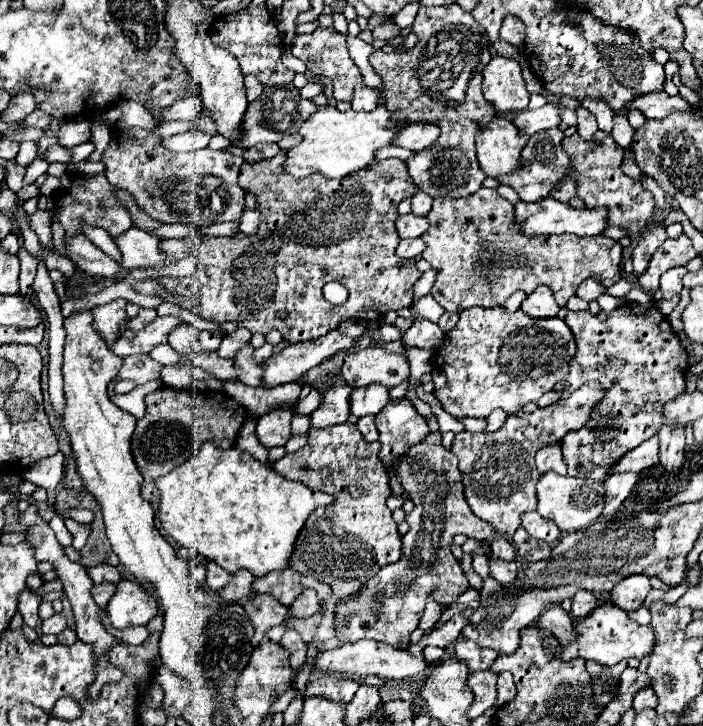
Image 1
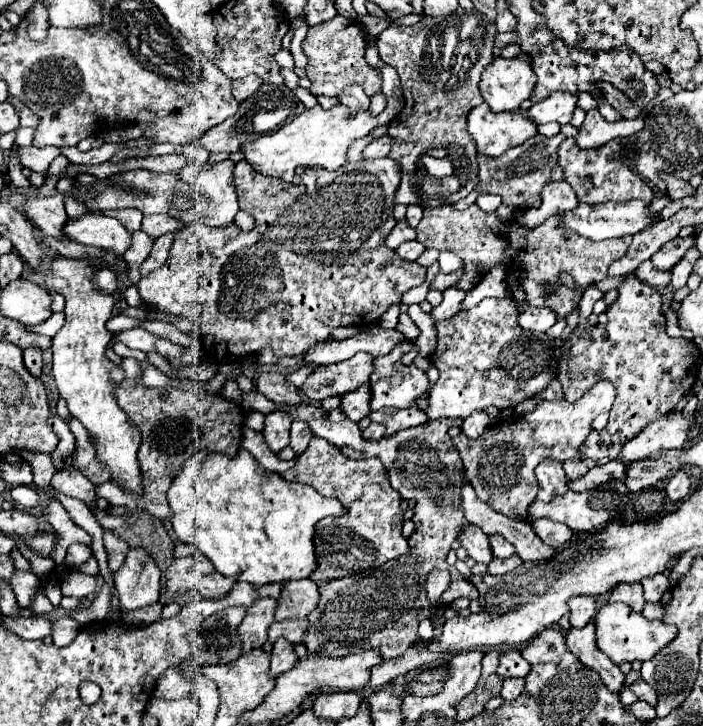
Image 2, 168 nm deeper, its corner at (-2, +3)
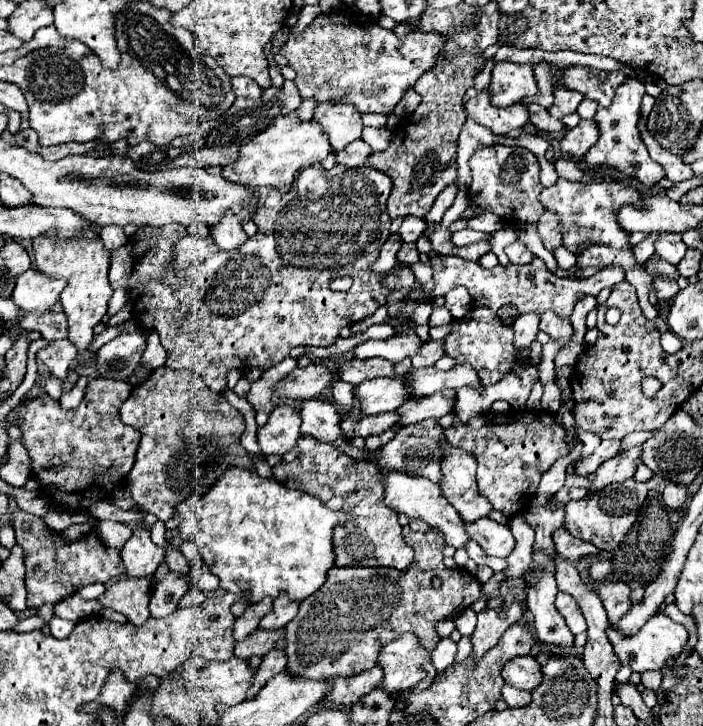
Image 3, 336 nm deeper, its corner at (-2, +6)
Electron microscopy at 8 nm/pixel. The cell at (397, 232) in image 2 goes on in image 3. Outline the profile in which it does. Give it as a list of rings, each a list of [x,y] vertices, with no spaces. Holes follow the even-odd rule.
[[[391,234],[387,238],[387,242],[383,244],[383,248],[381,248],[377,264],[373,264],[373,270],[375,272],[389,272],[395,266],[395,262],[397,262],[397,250],[401,248],[401,244],[403,244],[401,236],[399,234]]]

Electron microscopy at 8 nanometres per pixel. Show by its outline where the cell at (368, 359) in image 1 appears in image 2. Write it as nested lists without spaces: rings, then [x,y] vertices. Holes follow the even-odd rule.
[[[357,353],[357,357],[351,357],[349,361],[315,367],[307,381],[301,385],[301,391],[315,401],[349,393],[369,379],[373,371],[371,361],[373,357],[367,353]]]

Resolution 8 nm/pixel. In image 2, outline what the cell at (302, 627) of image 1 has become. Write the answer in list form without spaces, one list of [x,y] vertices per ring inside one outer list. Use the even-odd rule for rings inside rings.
[[[285,619],[281,623],[273,623],[269,627],[269,643],[275,643],[279,637],[285,637],[291,643],[301,643],[301,637],[305,637],[305,625],[307,619]]]

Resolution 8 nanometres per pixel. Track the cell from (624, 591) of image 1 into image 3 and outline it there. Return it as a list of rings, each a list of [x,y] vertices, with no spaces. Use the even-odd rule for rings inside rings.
[[[607,580],[607,582],[601,582],[595,590],[607,610],[607,616],[609,616],[609,622],[611,624],[617,624],[625,612],[631,610],[631,600],[629,600],[629,594],[631,594],[631,588],[629,584],[625,582],[617,582],[617,580]]]

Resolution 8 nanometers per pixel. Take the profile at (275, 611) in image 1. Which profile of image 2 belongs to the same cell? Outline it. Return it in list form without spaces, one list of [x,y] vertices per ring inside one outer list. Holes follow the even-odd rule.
[[[267,597],[267,599],[257,599],[247,609],[245,619],[237,627],[241,645],[243,645],[243,653],[263,647],[263,643],[267,641],[267,629],[275,621],[275,607],[277,607],[277,599]]]

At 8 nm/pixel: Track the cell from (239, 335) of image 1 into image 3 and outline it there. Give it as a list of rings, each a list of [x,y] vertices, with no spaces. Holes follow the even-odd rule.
[[[233,466],[217,480],[227,480],[227,488],[219,490],[219,486],[211,486],[203,496],[191,494],[185,502],[177,504],[177,514],[181,518],[179,536],[199,546],[205,564],[219,578],[221,588],[227,592],[249,590],[249,602],[259,602],[263,596],[277,598],[279,590],[285,590],[293,600],[303,600],[319,590],[335,560],[331,544],[333,526],[345,524],[349,514],[329,510],[319,498],[313,498],[313,494],[289,490],[277,480],[257,476],[255,470],[241,470],[239,466]]]

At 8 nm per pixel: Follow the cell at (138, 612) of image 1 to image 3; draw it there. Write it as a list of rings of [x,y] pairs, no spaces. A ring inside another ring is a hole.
[[[135,528],[133,536],[125,542],[121,550],[121,560],[125,564],[127,576],[151,578],[165,558],[165,550],[151,542],[149,528]]]

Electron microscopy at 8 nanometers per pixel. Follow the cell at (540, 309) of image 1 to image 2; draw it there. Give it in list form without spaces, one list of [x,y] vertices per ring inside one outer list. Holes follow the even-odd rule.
[[[527,307],[525,311],[519,313],[519,325],[527,331],[533,333],[545,333],[547,329],[551,329],[555,325],[555,317],[553,311],[547,307]]]

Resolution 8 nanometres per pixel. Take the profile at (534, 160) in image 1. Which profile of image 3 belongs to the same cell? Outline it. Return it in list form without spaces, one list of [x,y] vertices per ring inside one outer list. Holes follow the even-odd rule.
[[[493,144],[479,148],[471,160],[471,174],[473,182],[469,186],[469,204],[465,218],[473,218],[475,206],[481,206],[485,212],[493,212],[501,218],[515,218],[519,222],[535,222],[545,212],[545,208],[539,202],[539,194],[543,190],[539,182],[539,160],[537,156],[527,148],[515,148],[515,146],[503,146]]]

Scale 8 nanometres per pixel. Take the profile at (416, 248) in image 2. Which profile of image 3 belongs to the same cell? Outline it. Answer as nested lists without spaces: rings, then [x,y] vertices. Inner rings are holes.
[[[403,244],[401,246],[401,250],[397,252],[397,258],[401,260],[401,262],[405,262],[405,264],[415,264],[415,262],[419,262],[419,252],[417,252],[417,246],[415,244]]]

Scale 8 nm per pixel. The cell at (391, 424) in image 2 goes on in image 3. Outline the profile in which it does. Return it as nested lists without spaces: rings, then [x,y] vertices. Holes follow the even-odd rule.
[[[385,412],[385,414],[377,414],[377,416],[361,416],[359,422],[353,422],[345,414],[343,422],[341,422],[341,430],[347,438],[353,438],[353,436],[365,438],[365,436],[371,436],[371,434],[385,432],[393,426],[397,426],[397,412]]]

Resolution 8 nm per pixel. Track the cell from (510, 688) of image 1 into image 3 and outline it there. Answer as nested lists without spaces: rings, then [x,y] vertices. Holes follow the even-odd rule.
[[[505,684],[505,686],[503,686],[501,696],[503,696],[503,700],[507,702],[507,706],[509,706],[509,708],[525,706],[525,704],[529,704],[529,702],[531,702],[531,694],[529,694],[527,690],[517,690],[517,688],[509,686],[509,684]]]

